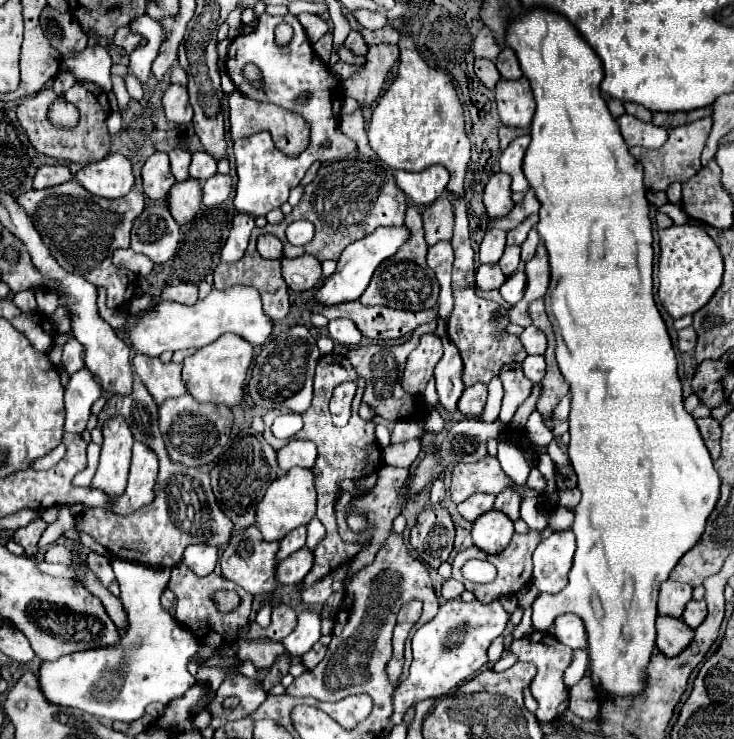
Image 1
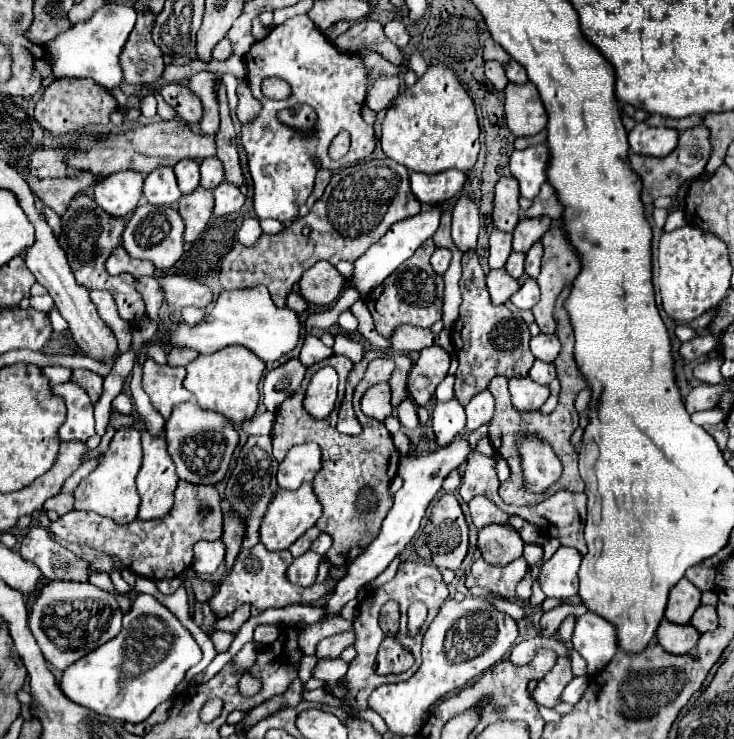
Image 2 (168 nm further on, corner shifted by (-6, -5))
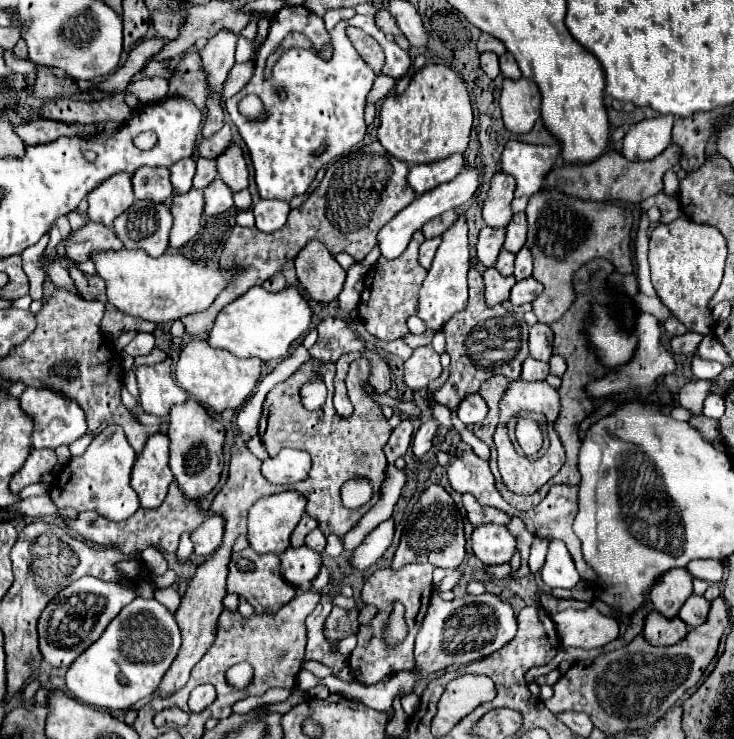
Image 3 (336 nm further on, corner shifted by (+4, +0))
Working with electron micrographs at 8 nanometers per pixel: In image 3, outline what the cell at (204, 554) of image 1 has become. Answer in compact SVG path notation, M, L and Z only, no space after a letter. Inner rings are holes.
M219 516L209 518L205 524L201 524L193 534L191 540L195 544L193 554L197 558L211 556L219 546L221 546L221 536L223 536L223 520Z

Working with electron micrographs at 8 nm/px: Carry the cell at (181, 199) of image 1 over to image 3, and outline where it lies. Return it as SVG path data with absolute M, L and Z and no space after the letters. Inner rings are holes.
M191 188L187 194L175 194L171 202L171 214L173 214L173 228L169 234L169 246L181 248L201 228L203 190Z

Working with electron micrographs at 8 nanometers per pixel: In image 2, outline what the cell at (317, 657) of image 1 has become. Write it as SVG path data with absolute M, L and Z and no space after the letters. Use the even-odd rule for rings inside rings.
M353 629L337 633L337 635L331 635L331 637L323 639L323 641L319 641L319 645L317 645L317 657L319 659L323 659L323 657L335 659L335 657L341 655L341 651L345 647L349 647L353 643L355 643L355 631Z

